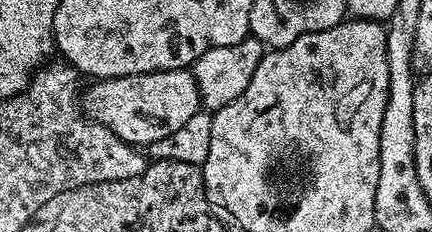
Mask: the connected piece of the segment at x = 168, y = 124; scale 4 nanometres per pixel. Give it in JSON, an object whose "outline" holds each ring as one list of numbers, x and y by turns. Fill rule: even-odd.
{"outline":[[184,68,144,72,130,76,98,79,80,97,81,111,97,124,107,126,111,134,134,146,148,146,186,125,202,107,201,95,192,71]]}

